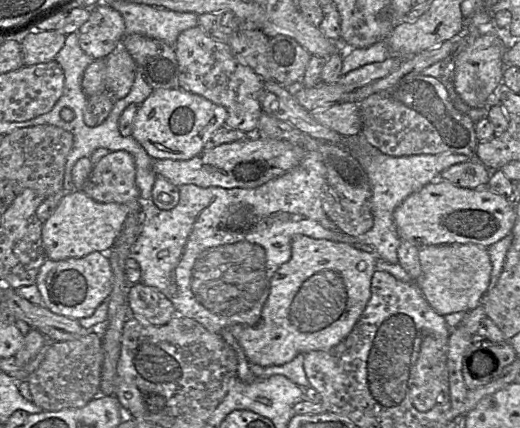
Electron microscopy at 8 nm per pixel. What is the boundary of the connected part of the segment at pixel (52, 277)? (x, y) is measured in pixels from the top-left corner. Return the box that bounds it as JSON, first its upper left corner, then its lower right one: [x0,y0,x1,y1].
[35,252,113,320]

